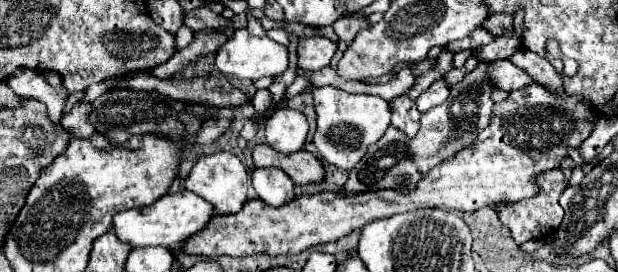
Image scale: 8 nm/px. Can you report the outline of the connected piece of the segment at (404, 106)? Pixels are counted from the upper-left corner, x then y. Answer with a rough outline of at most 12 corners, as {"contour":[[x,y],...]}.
{"contour":[[401,96],[391,100],[391,124],[407,138],[419,132],[421,112]]}

